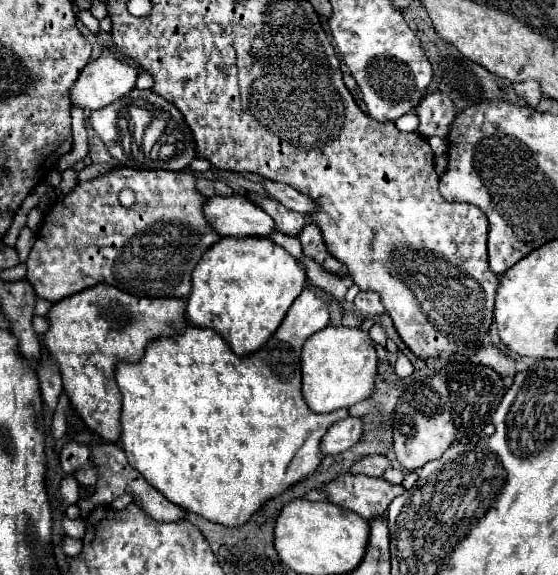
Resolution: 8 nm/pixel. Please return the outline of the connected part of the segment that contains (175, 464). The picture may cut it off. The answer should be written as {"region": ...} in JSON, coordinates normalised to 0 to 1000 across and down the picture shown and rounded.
{"region":[[[547,503],[532,520],[529,527],[522,530],[522,537],[514,541],[504,569],[493,576],[493,583],[486,586],[486,593],[464,607],[461,614],[453,617],[443,617],[443,621],[428,621],[421,617],[410,600],[396,590],[392,579],[385,579],[382,572],[357,572],[357,569],[335,569],[324,583],[317,586],[296,586],[296,590],[281,590],[281,593],[271,593],[263,600],[263,610],[256,617],[256,624],[249,631],[217,631],[210,635],[210,670],[217,677],[217,687],[220,687],[220,715],[217,715],[217,743],[220,743],[220,757],[217,757],[217,774],[220,774],[220,784],[224,791],[231,795],[231,805],[256,823],[256,830],[278,847],[285,850],[306,875],[335,885],[335,889],[346,889],[367,903],[375,903],[378,910],[392,910],[392,913],[407,913],[407,917],[432,917],[439,913],[439,906],[446,906],[453,899],[453,892],[461,892],[482,868],[504,861],[507,854],[514,854],[518,847],[525,847],[529,840],[536,840],[539,833],[547,833],[550,826],[561,826],[575,802],[579,802],[579,788],[572,781],[572,770],[579,763],[579,757],[586,753],[586,746],[608,732],[608,729],[618,729],[625,722],[622,711],[604,711],[604,715],[593,715],[593,718],[582,718],[582,722],[572,722],[572,718],[561,718],[547,694],[543,694],[543,683],[539,683],[539,607],[543,607],[543,597],[568,576],[582,572],[593,558],[593,544],[590,544],[590,527],[582,520],[575,520],[568,510]]]}

